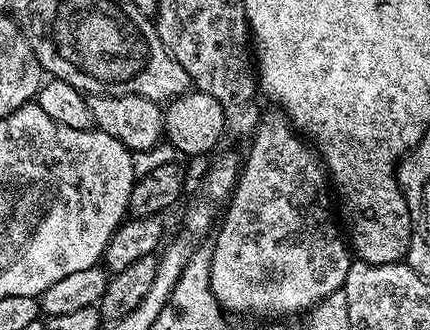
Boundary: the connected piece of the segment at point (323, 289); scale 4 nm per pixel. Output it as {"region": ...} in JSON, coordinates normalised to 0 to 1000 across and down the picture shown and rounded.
{"region":[[[630,330],[605,355],[581,421],[584,458],[574,482],[563,482],[556,548],[526,621],[528,652],[519,676],[516,661],[507,676],[500,733],[491,745],[491,885],[528,945],[695,952],[702,939],[721,942],[774,885],[795,879],[821,791],[793,685],[770,652],[774,600],[760,591],[765,542],[742,470],[688,403],[656,333]]]}

